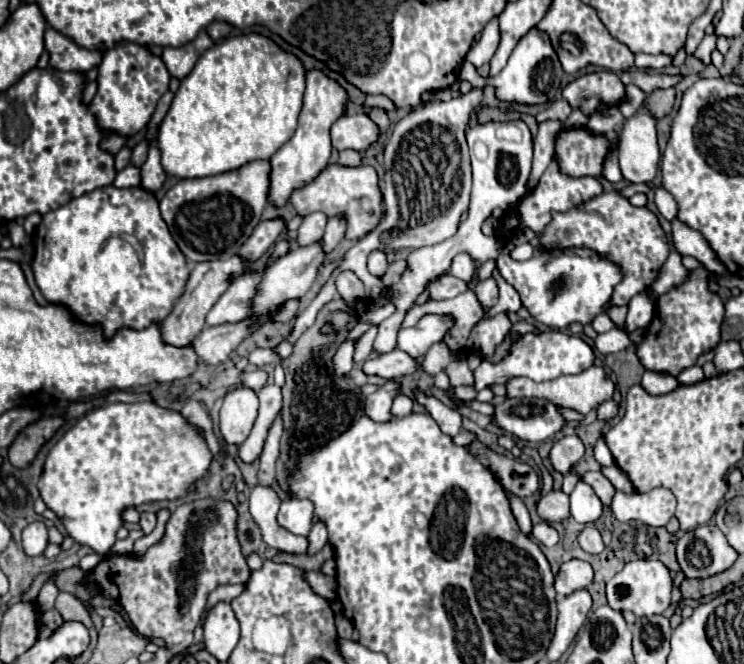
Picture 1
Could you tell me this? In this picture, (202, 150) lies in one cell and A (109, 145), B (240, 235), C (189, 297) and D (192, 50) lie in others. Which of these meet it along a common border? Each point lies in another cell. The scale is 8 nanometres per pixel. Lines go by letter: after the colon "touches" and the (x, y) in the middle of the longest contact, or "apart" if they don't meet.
A: apart
B: touches (225, 171)
C: apart
D: touches (197, 60)

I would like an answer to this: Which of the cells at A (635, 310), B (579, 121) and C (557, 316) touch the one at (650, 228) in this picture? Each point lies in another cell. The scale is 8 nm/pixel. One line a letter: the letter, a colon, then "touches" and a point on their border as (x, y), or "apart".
A: touches (635, 295)
B: apart
C: touches (599, 255)

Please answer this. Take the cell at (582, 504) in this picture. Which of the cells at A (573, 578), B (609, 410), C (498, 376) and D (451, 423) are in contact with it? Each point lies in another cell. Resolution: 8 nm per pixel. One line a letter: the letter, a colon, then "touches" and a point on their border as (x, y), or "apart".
A: apart
B: apart
C: apart
D: apart

